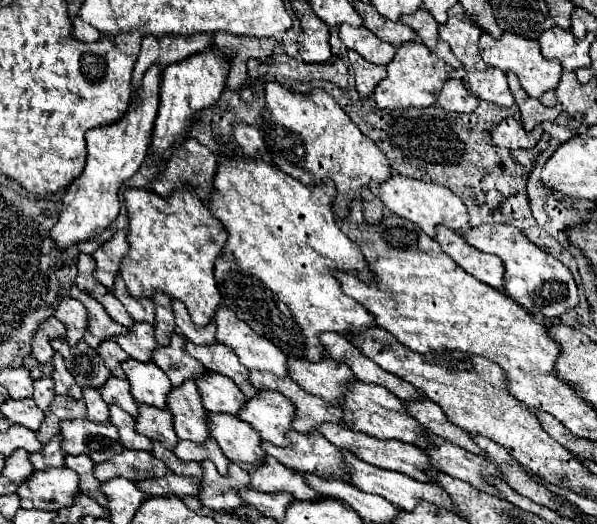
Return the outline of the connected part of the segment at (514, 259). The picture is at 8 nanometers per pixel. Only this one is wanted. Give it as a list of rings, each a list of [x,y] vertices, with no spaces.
[[[484,224],[478,228],[470,228],[462,234],[468,244],[482,252],[490,252],[502,258],[504,262],[504,294],[508,294],[514,302],[524,306],[530,314],[542,314],[546,318],[562,316],[566,310],[578,306],[578,288],[570,274],[570,270],[550,256],[546,250],[532,244],[520,230],[504,226],[504,224]]]

